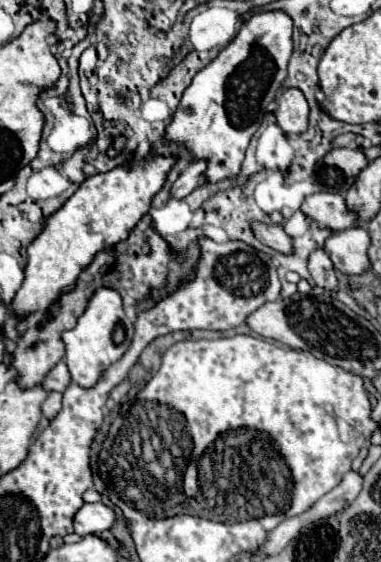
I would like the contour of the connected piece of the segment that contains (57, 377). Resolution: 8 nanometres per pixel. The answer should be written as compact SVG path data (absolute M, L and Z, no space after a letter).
M59 361L49 373L47 377L43 379L43 387L45 391L59 391L63 393L71 383L71 375L69 375L69 369L65 365L65 361Z

